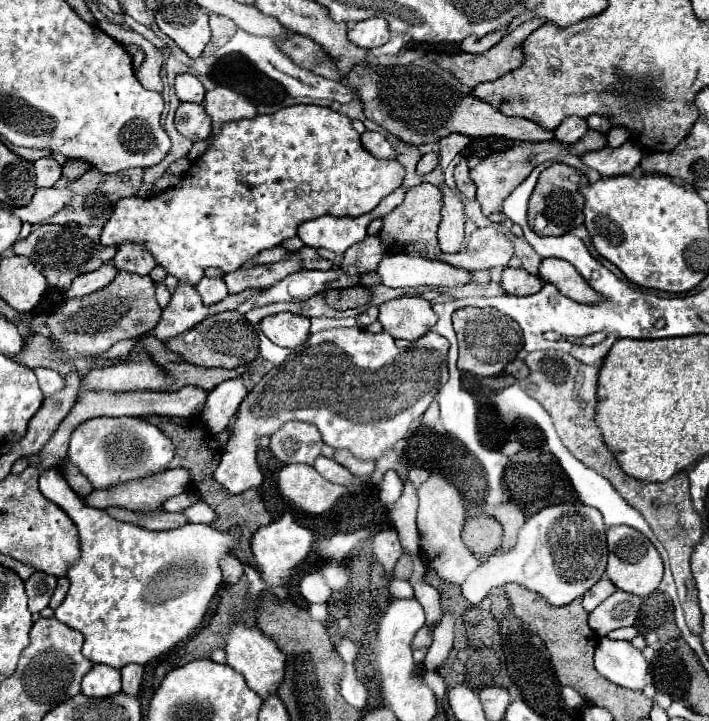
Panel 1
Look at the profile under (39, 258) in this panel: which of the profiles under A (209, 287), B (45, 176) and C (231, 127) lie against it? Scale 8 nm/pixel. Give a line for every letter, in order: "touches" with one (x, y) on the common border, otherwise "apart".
A: apart
B: apart
C: touches (105, 244)

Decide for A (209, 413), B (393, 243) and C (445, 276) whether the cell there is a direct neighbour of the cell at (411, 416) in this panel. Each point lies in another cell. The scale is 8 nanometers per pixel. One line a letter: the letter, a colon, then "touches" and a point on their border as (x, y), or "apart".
A: touches (240, 405)
B: apart
C: apart

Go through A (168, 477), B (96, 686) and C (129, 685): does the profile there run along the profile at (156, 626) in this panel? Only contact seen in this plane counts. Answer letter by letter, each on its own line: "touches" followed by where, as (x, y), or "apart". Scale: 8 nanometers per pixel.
A: touches (92, 506)
B: touches (108, 665)
C: touches (132, 662)

